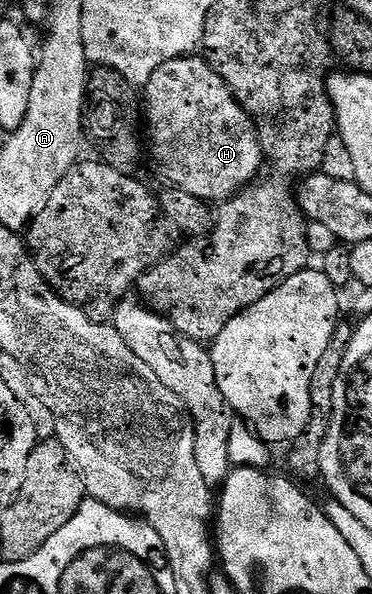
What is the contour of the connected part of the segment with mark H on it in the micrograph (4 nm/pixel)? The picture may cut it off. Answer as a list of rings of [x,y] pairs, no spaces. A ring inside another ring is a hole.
[[[204,57],[176,58],[155,68],[151,80],[143,87],[143,118],[147,123],[148,145],[149,142],[153,145],[153,162],[161,169],[166,178],[164,181],[170,186],[178,186],[183,192],[191,192],[191,196],[204,202],[220,204],[226,198],[232,198],[250,182],[258,181],[261,165],[266,165],[253,117],[237,102],[229,85]]]

